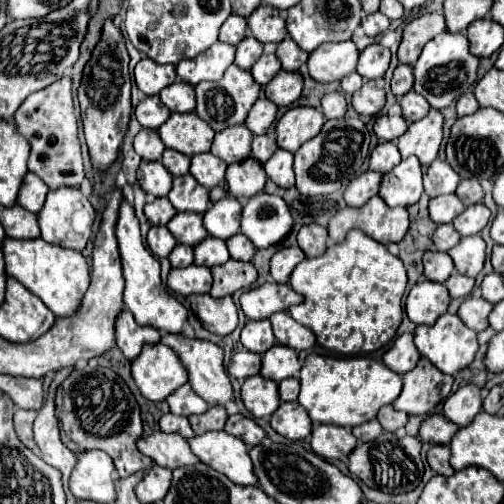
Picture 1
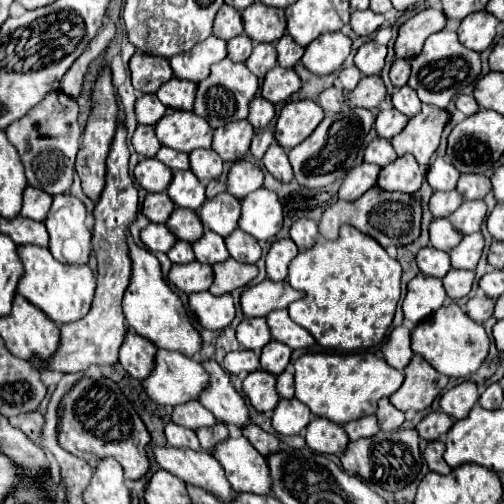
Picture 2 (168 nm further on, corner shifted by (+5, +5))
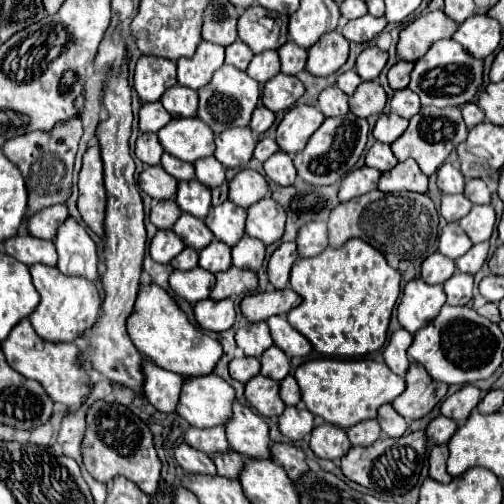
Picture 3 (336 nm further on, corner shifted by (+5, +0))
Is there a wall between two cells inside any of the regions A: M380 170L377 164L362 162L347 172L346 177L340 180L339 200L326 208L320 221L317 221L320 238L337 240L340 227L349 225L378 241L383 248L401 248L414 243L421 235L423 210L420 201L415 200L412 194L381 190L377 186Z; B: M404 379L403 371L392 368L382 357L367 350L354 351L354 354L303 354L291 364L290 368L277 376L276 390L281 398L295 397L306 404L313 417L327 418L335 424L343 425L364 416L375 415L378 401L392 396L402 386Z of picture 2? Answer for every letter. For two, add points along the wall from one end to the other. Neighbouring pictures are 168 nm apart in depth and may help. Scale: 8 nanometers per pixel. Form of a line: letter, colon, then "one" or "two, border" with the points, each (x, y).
A: two, border (376, 185), (370, 187), (355, 199), (339, 200)
B: two, border (292, 367), (294, 371), (295, 396)

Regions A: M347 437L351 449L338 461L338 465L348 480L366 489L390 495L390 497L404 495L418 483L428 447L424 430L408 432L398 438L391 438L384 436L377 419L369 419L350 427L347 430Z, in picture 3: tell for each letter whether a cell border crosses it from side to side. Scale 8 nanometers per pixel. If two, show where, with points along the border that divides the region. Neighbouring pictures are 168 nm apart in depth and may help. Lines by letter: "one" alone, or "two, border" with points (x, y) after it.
A: two, border (384, 436), (368, 446), (351, 446)

